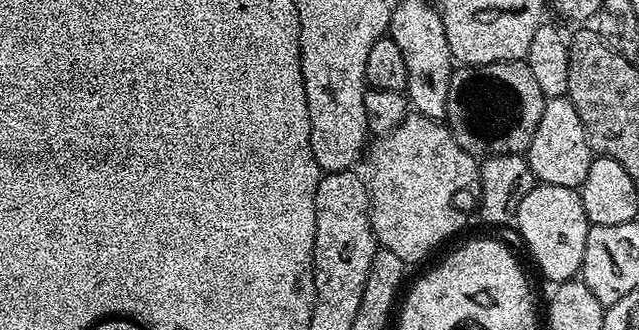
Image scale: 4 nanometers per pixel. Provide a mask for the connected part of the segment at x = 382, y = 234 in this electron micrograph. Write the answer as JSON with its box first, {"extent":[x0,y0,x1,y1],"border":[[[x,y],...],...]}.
{"extent":[369,111,479,267],"border":[[[411,111],[403,122],[397,127],[393,127],[391,133],[385,133],[376,136],[369,145],[369,157],[371,153],[371,177],[369,176],[369,192],[371,194],[371,229],[375,232],[376,242],[382,248],[393,251],[393,255],[397,255],[397,259],[403,261],[404,266],[411,267],[418,261],[423,261],[442,241],[447,241],[459,228],[463,225],[463,213],[455,206],[455,200],[458,199],[459,193],[463,193],[466,189],[474,190],[479,179],[479,165],[476,158],[464,151],[457,143],[457,139],[453,139],[451,130],[446,124],[433,120],[431,117],[423,117],[420,113]]]}

